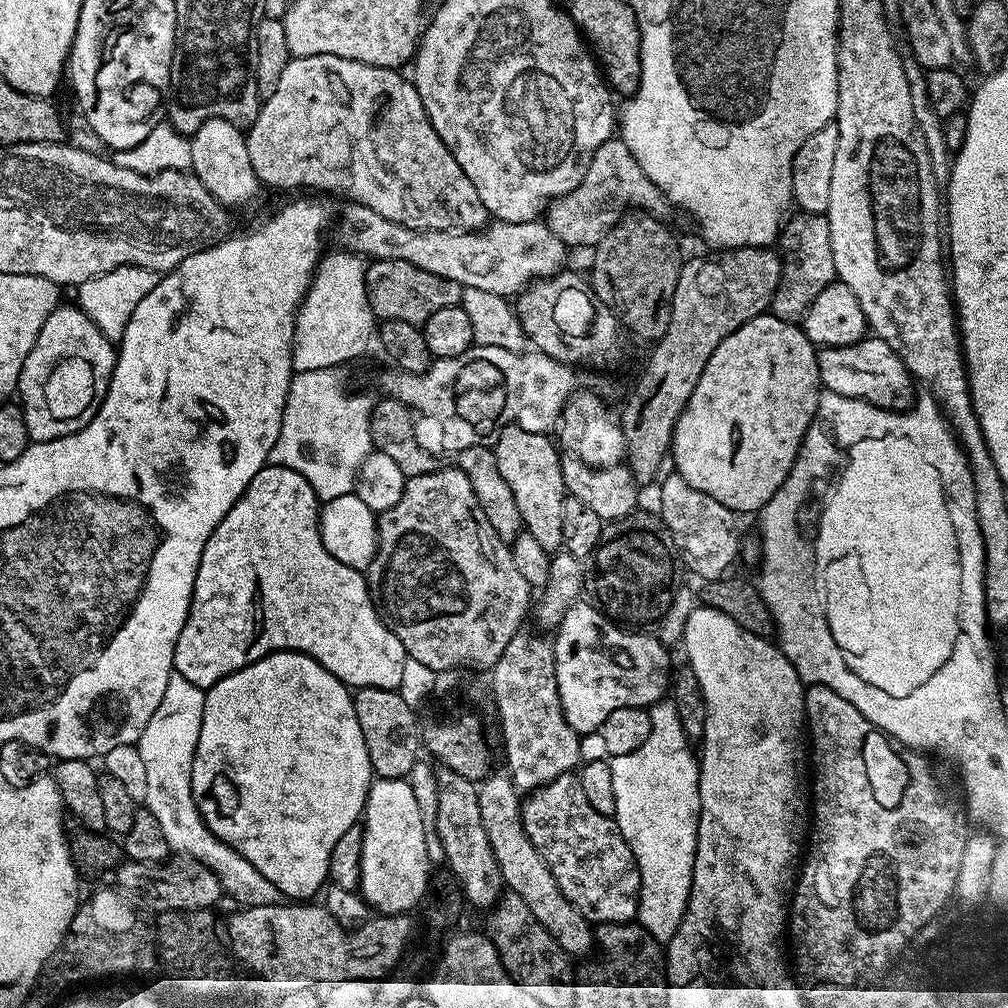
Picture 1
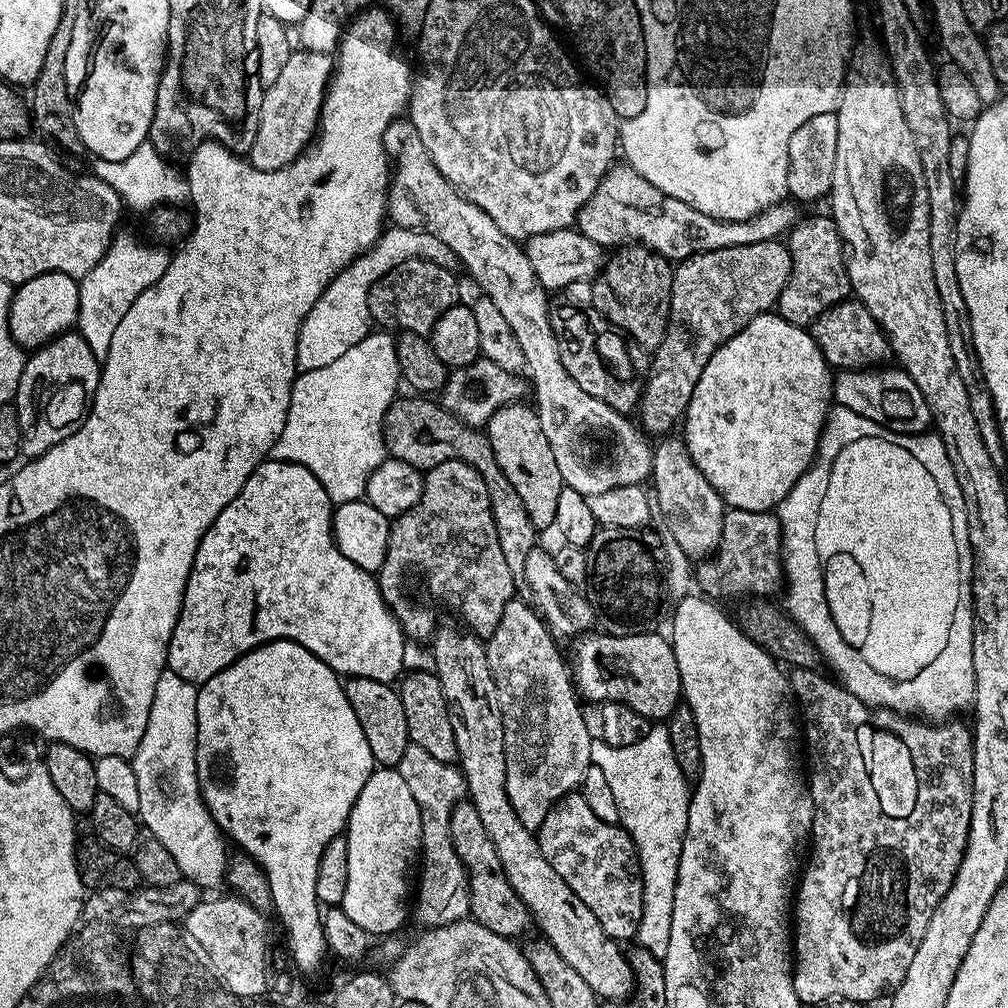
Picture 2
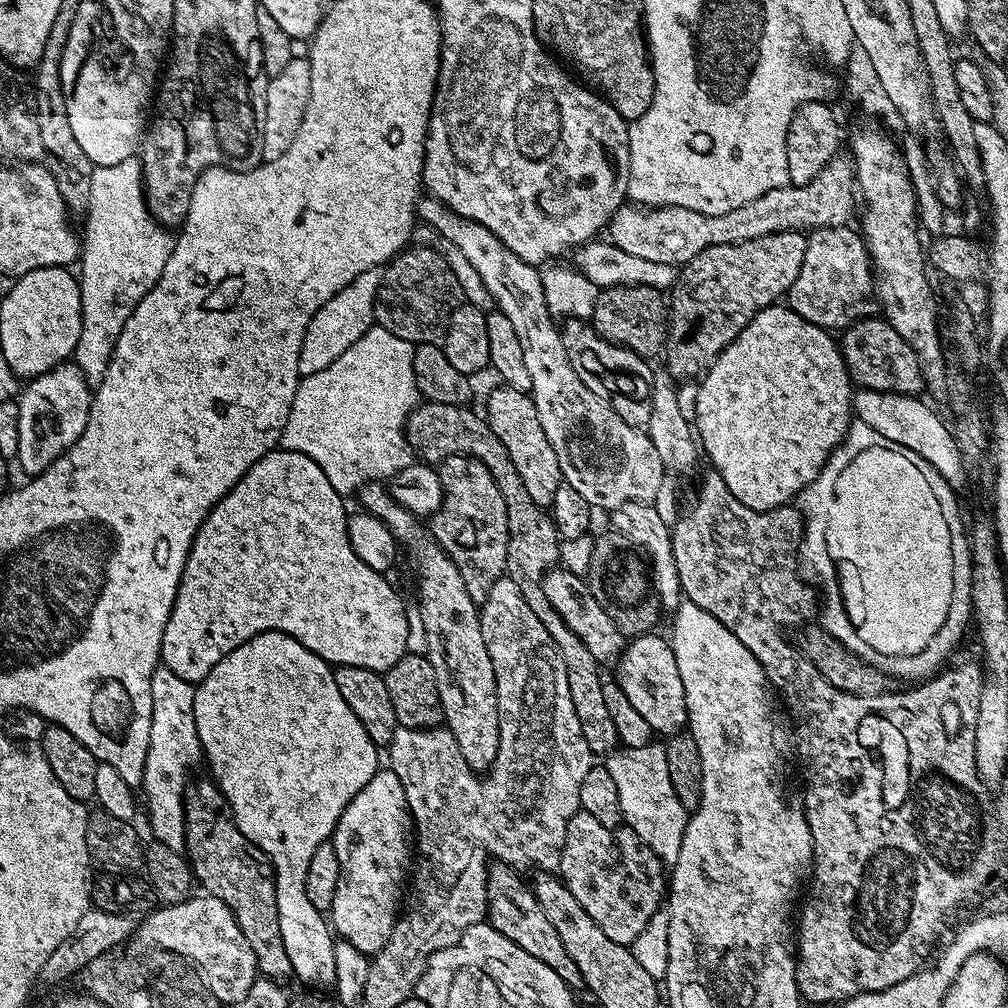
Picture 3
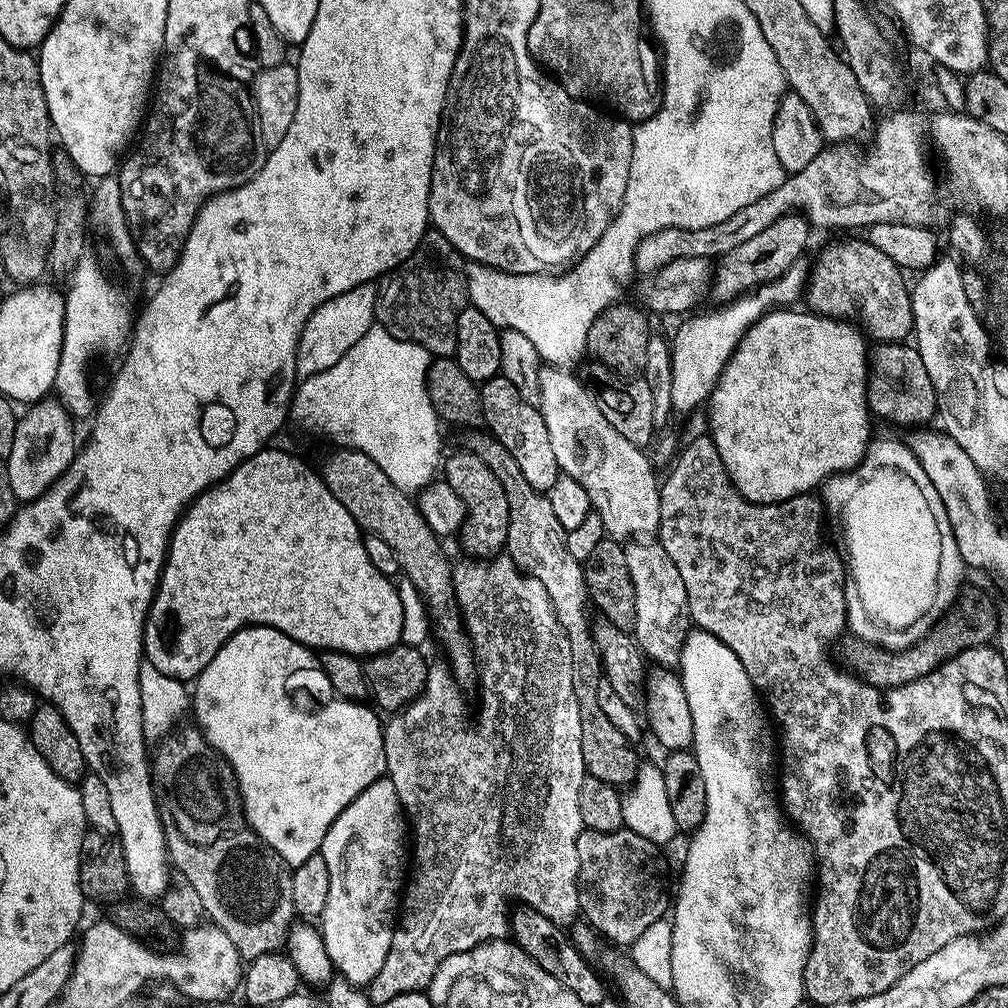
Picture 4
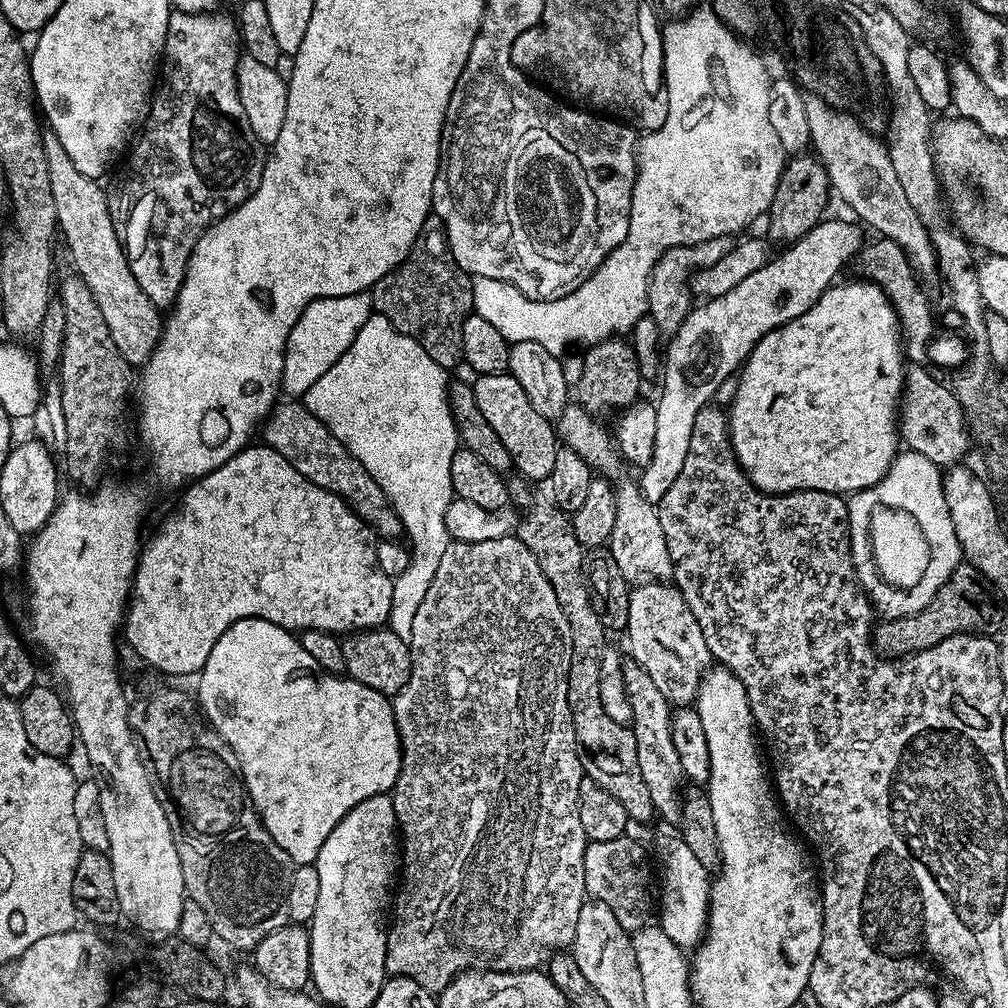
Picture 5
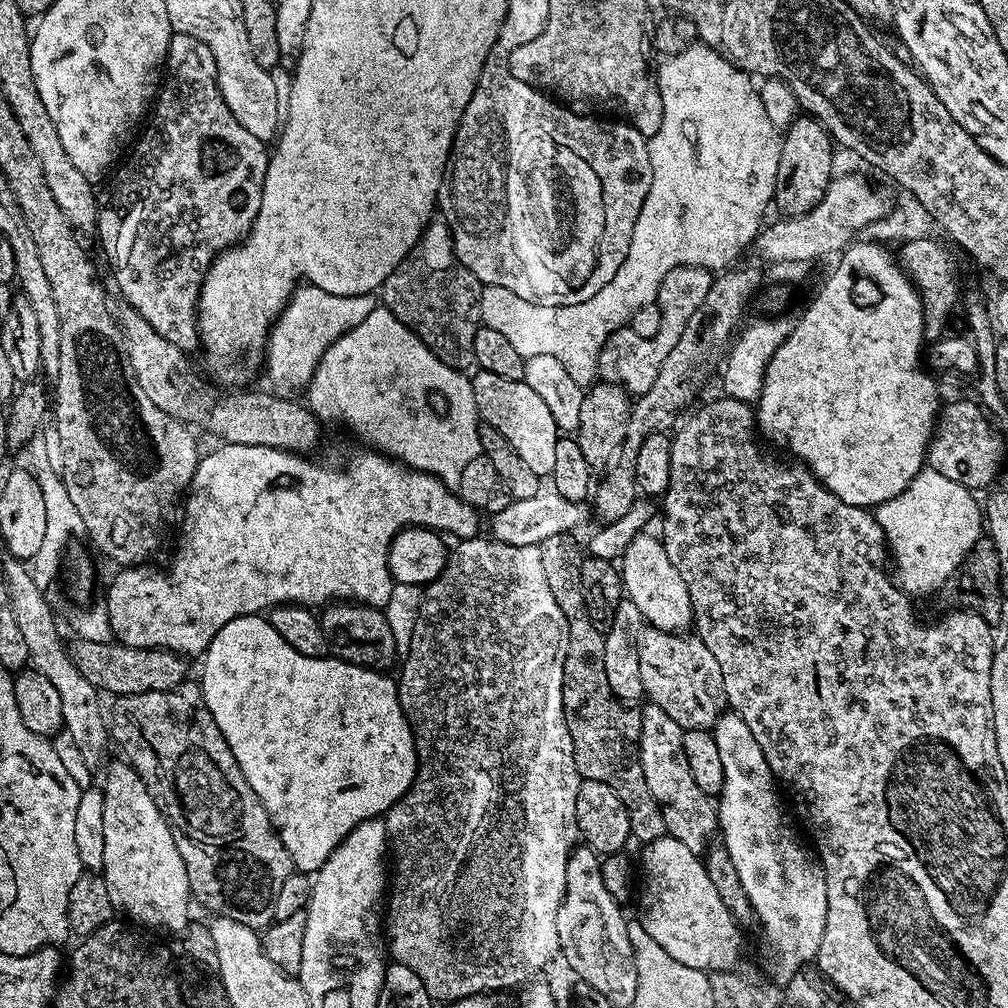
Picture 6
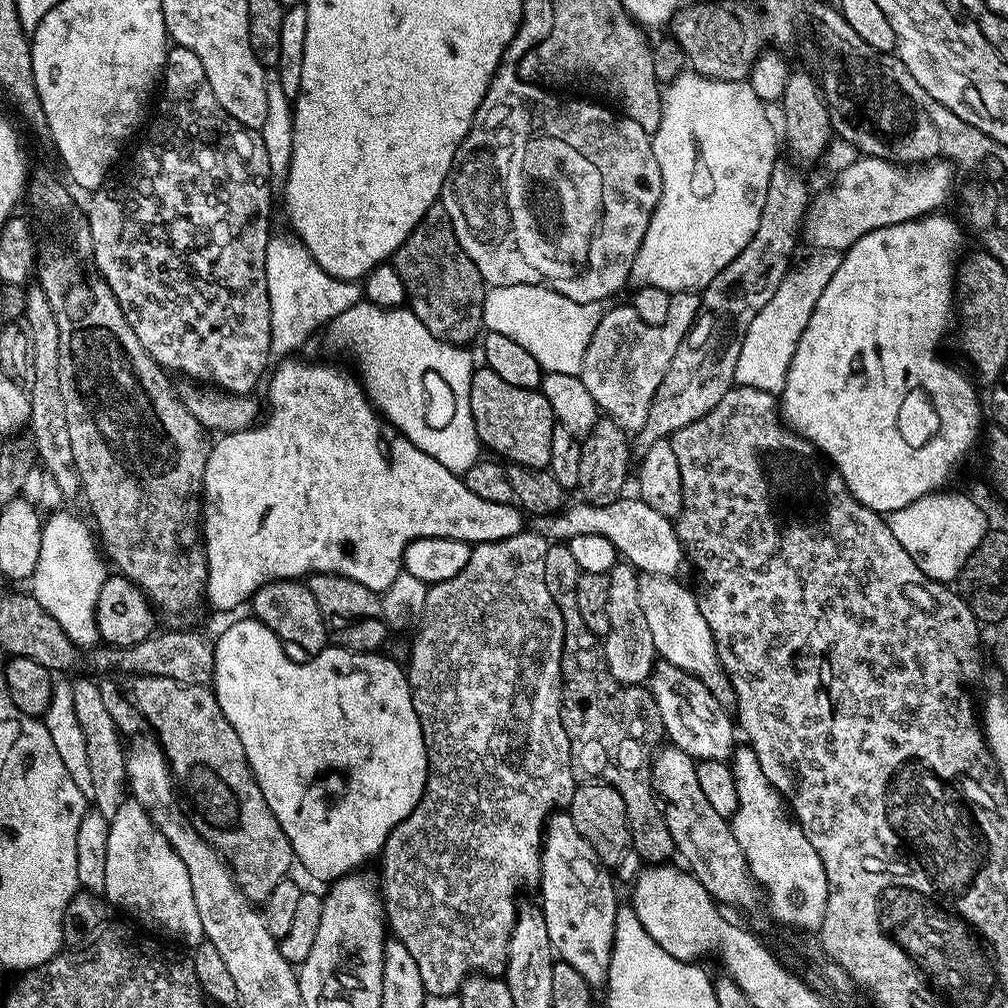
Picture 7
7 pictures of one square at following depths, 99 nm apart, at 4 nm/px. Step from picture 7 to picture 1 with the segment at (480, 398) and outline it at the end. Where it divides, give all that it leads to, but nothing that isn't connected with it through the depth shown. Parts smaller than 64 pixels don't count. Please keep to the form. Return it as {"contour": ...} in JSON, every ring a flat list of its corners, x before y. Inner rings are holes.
{"contour":[[507,424,495,438,494,451,498,471,502,474,502,479,510,485,514,502,518,502,523,531,534,534,534,539,542,546,542,550,550,554,559,553,564,543,562,502,566,489,562,456,553,437,543,432,522,430,522,426,517,424]]}

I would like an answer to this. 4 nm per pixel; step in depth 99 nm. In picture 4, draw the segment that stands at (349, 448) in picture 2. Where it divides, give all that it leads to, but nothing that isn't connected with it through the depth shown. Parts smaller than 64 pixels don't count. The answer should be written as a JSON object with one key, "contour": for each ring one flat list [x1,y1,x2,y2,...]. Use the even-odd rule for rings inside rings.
{"contour":[[374,326,322,374,303,377,297,383,290,405,290,416,297,420,308,432,317,432,333,445,353,448,366,454,382,466,386,478,394,482,403,492,419,493,420,489,431,484,442,464,440,456,440,427,442,421,436,415,426,390,426,374,430,357,428,351,414,342,394,338,385,328]]}

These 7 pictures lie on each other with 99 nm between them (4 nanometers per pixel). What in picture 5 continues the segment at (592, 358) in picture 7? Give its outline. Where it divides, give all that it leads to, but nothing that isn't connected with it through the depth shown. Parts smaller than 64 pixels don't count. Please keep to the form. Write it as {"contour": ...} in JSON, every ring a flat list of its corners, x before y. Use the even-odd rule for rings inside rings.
{"contour":[[719,236,701,244,683,244,674,246,658,258,654,270,648,275,648,315,660,327,665,337,675,335,688,313,694,307,694,297,690,291,690,281,697,268,714,266,718,258,726,258,730,254,734,240,731,236]]}

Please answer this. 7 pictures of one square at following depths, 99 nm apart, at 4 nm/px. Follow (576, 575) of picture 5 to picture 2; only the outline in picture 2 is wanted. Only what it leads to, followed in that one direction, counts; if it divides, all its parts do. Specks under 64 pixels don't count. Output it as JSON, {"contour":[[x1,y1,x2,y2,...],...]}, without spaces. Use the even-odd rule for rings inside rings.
{"contour":[[401,395,393,400,392,405,386,410,384,447,387,455,394,460,410,462,410,466,421,470,427,470,451,460,461,460,470,466,474,466,474,470,478,470,478,474,482,474,482,482,486,482,486,490,490,494,490,506,498,530,498,543,501,544,502,554,506,557,506,566,510,566,512,576,523,577,526,570,526,558,529,556,530,550,534,550,538,546,538,540,536,540,538,530,534,526,534,522,530,522,530,514,526,514,526,506,522,506,522,498,518,498,518,490,514,490,514,486,510,486,506,474,502,474,502,466,498,466,498,458,494,458,494,450,490,450,487,431,471,428,466,422,459,420,453,412,446,410,443,403,436,401,435,404,432,401,435,399,429,398,427,395,407,395]]}

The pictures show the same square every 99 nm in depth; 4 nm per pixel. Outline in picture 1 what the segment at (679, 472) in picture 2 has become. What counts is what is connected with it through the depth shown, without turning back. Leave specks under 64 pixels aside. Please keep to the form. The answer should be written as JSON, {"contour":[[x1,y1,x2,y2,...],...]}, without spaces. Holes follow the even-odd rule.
{"contour":[[675,472,666,476,660,486,656,510,670,530,681,563,685,563,692,573,702,578,701,581,721,579,734,558,737,559,740,554,735,513,708,494,694,490]]}

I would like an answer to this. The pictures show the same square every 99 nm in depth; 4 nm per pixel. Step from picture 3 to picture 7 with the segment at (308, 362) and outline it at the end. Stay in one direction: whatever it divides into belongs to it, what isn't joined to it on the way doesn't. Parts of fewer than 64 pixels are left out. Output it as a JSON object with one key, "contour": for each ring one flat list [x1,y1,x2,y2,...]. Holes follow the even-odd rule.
{"contour":[[279,234,273,235,268,241,266,250,266,274,268,275,268,297,270,298,270,346,272,356,276,358,288,358,299,353,296,351,319,328,321,331,334,318,338,318,338,314,342,314,342,310,350,310,350,306,359,304,362,300,362,288,359,283,339,280,326,274,326,270,322,270,322,266,318,266,318,262,304,249,303,244,289,240]]}

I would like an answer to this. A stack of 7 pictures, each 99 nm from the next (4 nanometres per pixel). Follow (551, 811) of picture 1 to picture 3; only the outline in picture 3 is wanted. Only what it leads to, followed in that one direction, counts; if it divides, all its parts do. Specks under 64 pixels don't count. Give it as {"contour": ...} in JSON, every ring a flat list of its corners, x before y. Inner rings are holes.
{"contour":[[578,811,566,830,558,875,582,902,586,914,598,922,606,938,632,945,648,924,657,919,666,900,666,865,627,826,610,829,590,814]]}

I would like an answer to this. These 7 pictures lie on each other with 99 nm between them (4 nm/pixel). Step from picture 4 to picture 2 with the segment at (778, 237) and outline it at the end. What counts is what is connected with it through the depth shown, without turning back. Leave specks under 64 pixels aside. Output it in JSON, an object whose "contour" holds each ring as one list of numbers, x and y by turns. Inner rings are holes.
{"contour":[[780,240,710,250,675,265,668,329,651,357,648,380,638,405,639,423,645,433,653,432,660,438,683,421,706,362,751,320,777,307,791,273,792,255,787,243]]}

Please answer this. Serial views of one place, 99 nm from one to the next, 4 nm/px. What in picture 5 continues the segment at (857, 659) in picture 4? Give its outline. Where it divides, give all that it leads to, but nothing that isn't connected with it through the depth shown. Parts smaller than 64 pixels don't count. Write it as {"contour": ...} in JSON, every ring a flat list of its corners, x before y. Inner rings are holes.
{"contour":[[960,562,948,581,939,588,938,594,932,595,930,602,919,608,918,614,903,616,901,620,877,623,870,643,879,655,899,658,930,650,930,646,938,646,938,642,956,636,959,632,995,637,1006,619,1006,612,1000,609,999,602,1001,603,988,579,973,564]]}

